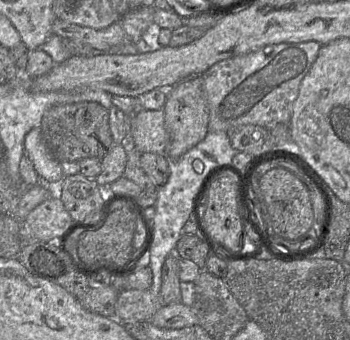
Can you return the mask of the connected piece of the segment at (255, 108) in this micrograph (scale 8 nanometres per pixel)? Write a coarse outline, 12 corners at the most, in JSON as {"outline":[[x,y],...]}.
{"outline":[[317,41],[202,74],[208,131],[289,124]]}

